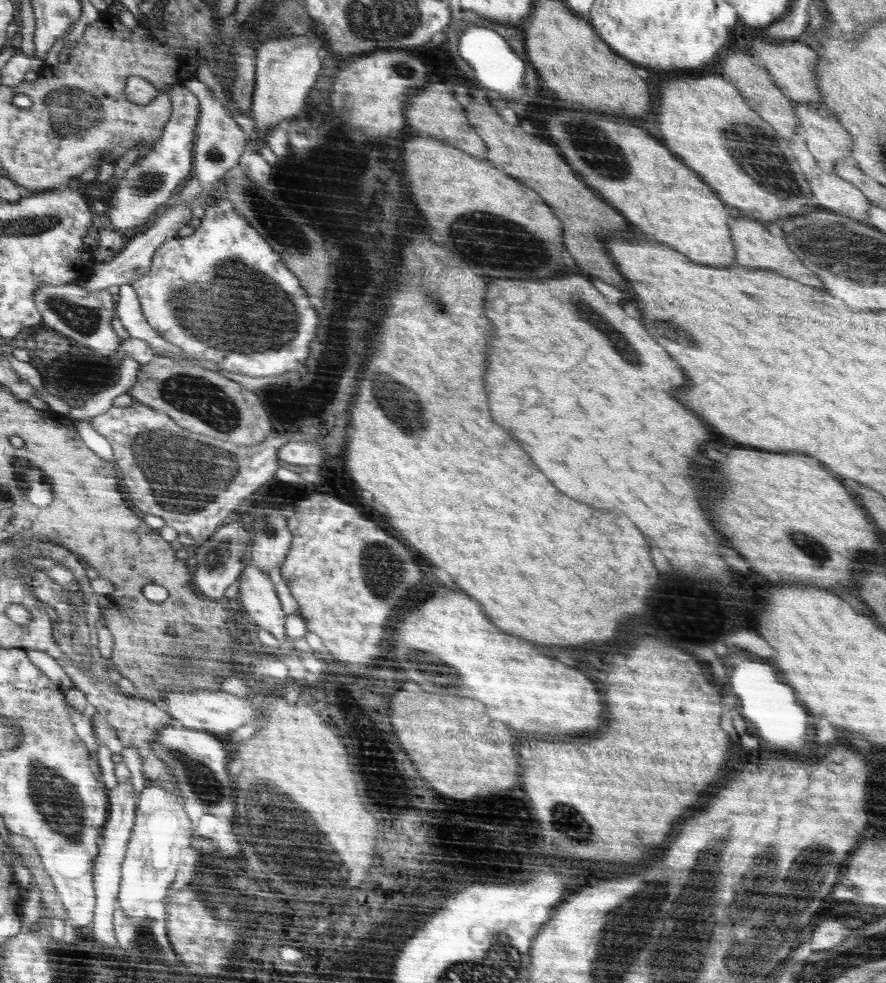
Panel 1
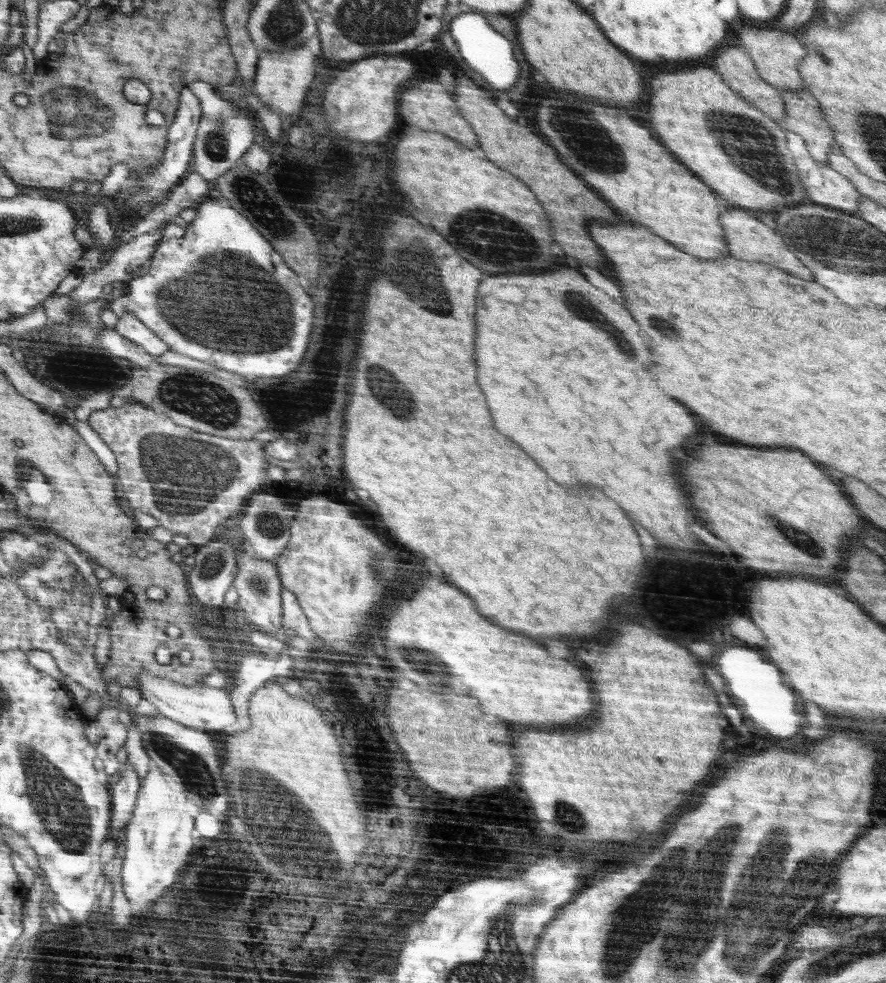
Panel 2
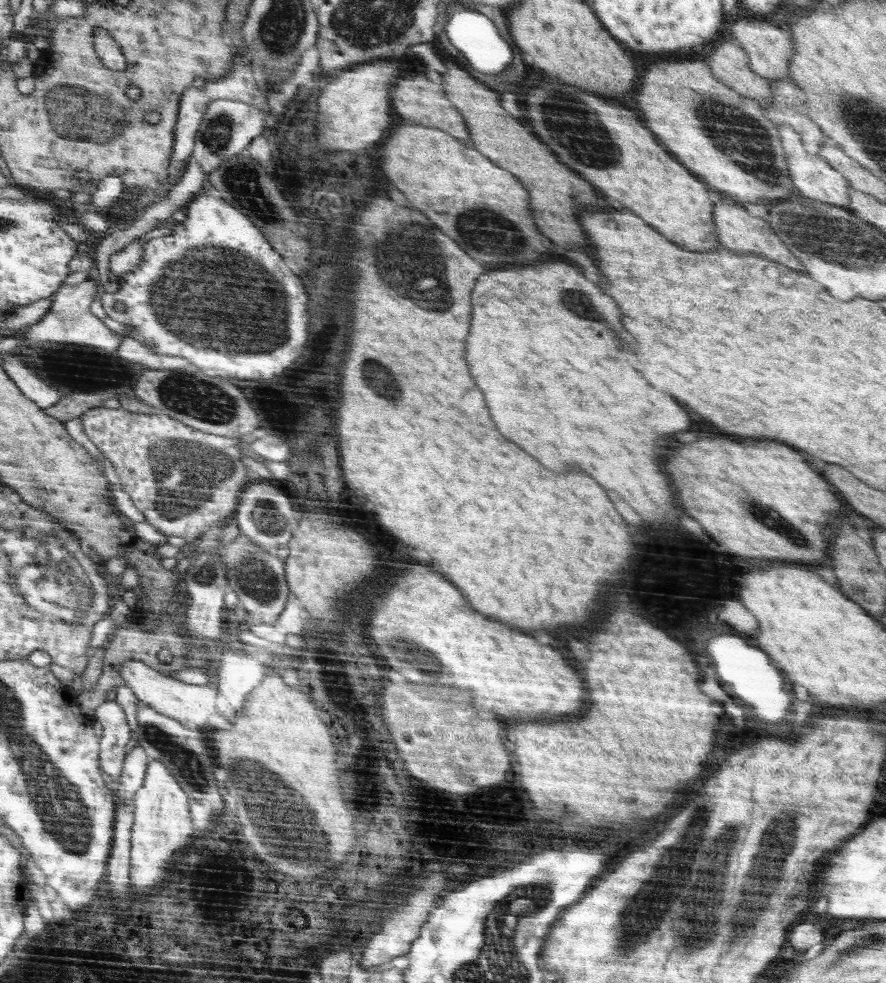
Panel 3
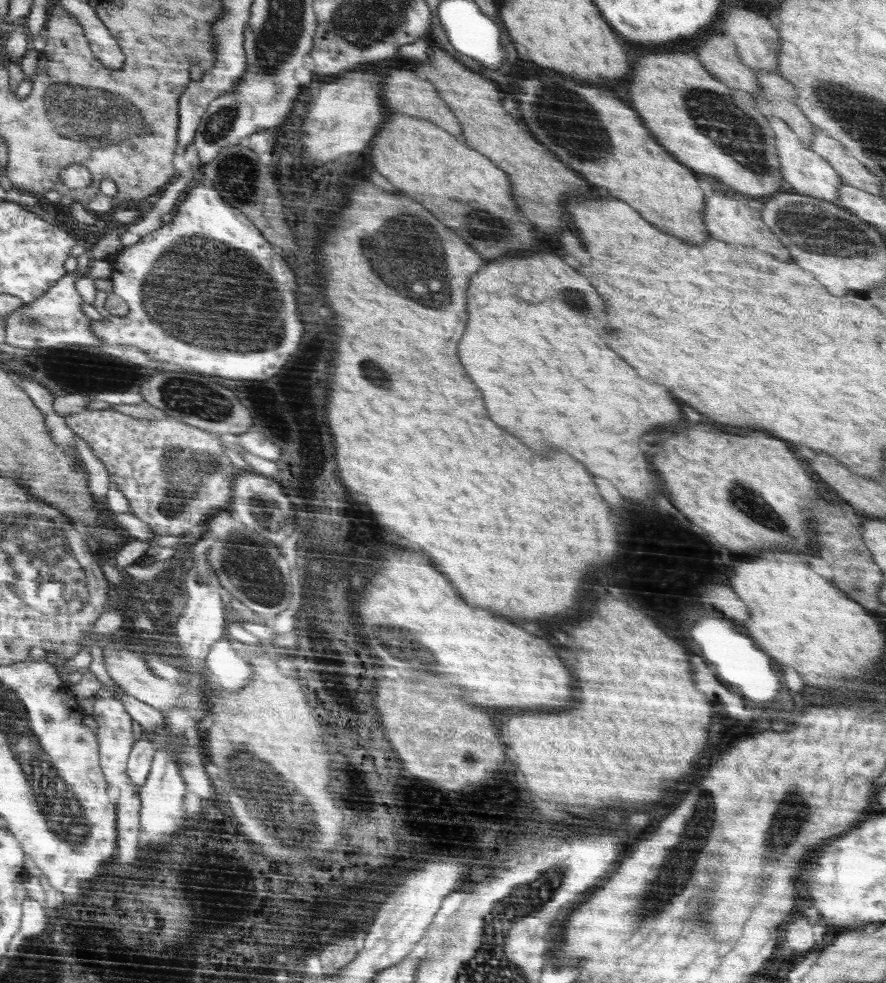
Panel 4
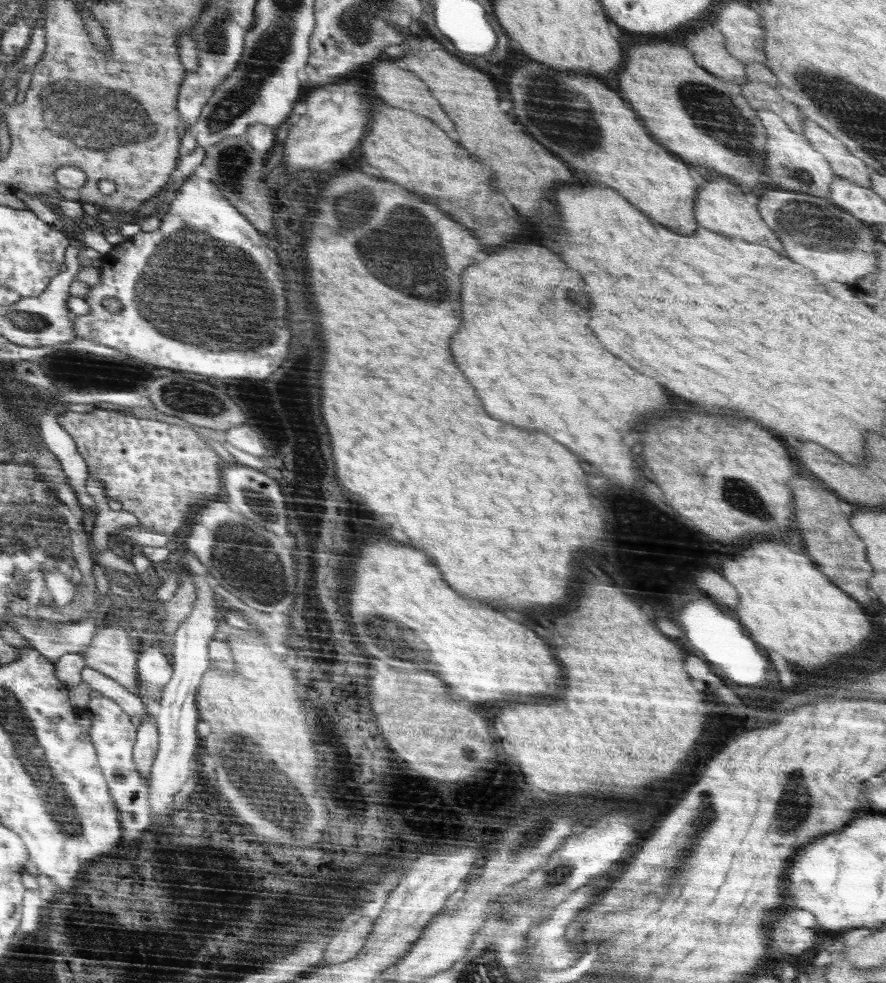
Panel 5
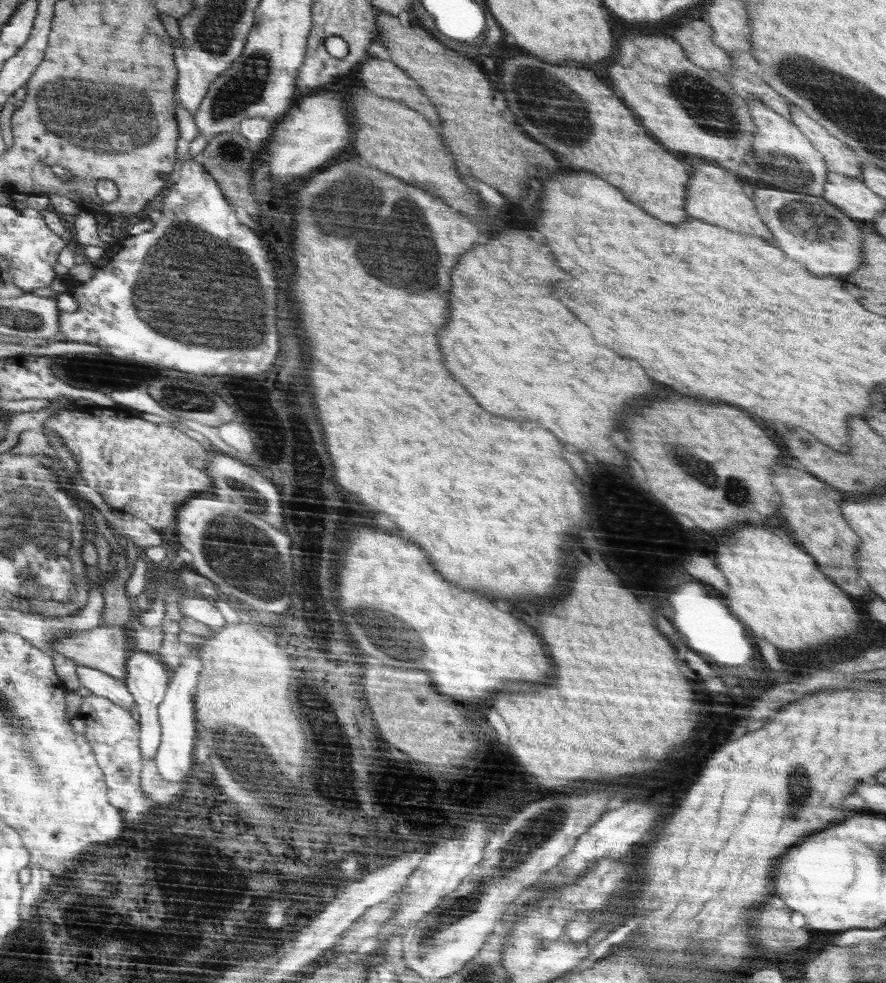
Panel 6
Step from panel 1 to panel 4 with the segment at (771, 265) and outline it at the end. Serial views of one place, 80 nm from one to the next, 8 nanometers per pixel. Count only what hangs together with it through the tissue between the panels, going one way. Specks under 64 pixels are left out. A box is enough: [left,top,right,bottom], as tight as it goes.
[704,186,792,262]

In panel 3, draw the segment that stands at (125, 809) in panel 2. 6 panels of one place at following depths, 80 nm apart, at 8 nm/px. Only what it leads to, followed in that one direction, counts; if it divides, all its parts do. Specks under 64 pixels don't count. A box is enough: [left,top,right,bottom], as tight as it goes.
[114,742,149,806]

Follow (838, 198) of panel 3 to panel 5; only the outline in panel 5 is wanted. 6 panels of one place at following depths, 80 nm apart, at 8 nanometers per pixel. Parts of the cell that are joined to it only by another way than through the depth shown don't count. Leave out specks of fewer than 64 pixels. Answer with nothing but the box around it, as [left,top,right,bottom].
[757,109,836,197]

